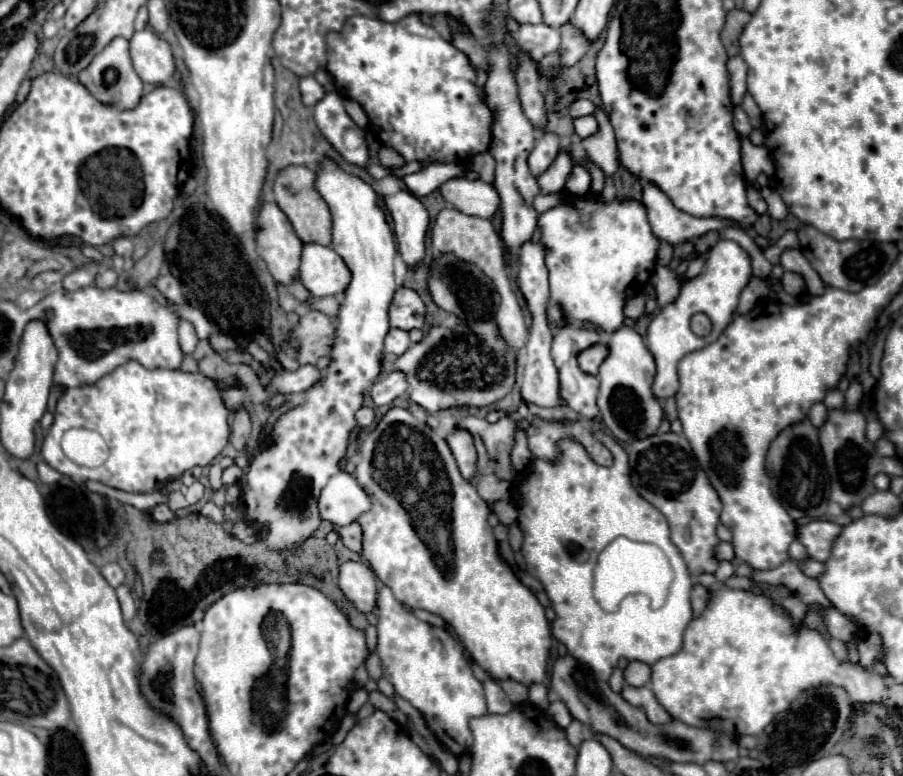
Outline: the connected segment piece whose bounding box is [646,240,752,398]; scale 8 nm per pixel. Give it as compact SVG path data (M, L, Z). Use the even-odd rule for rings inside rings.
M720 240L714 248L710 248L706 252L706 266L704 266L702 274L688 280L680 288L678 298L672 304L664 306L652 318L652 322L648 326L648 334L646 334L646 344L648 344L648 350L652 352L652 356L656 356L658 372L656 372L656 378L654 378L654 384L652 384L656 398L670 398L670 396L676 394L676 390L678 390L676 366L682 360L682 356L712 344L724 332L726 324L736 314L740 292L748 284L750 274L752 274L752 266L750 266L750 256L746 254L746 250L742 250L742 246L738 242ZM696 312L704 312L714 324L712 332L706 338L698 338L690 330L690 318Z

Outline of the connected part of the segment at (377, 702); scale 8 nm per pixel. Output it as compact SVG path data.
M370 692L370 702L378 708L378 710L384 710L384 712L394 712L396 710L396 704L390 700L390 698L386 698L382 692Z

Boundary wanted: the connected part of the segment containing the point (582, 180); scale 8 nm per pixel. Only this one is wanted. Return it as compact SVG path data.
M574 166L568 180L566 180L566 190L574 198L586 196L588 190L590 190L590 174L588 174L588 170L582 168L582 166Z

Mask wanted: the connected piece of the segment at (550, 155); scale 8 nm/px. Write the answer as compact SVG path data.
M546 132L540 140L536 140L534 150L528 156L528 168L532 176L540 176L548 166L556 160L560 152L560 138L552 132Z

